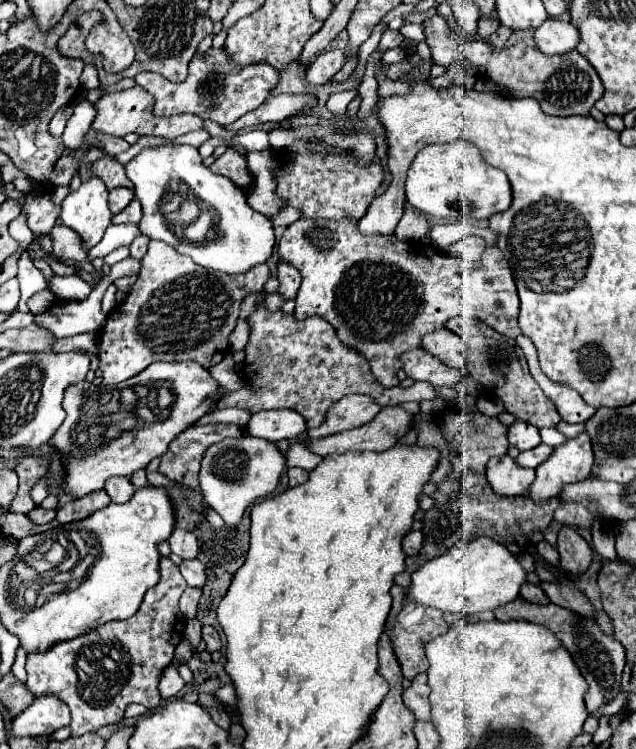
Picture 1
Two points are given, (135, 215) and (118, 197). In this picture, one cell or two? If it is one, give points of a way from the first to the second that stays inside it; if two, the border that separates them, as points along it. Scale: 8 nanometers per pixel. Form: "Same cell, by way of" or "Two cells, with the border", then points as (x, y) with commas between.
Two cells, with the border (112, 215), (118, 214), (119, 212), (121, 212), (121, 210), (124, 210), (134, 197)

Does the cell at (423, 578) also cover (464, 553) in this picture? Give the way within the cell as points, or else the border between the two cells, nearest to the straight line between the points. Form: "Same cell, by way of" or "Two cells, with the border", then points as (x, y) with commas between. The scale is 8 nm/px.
Same cell, by way of (438, 580), (466, 558)

